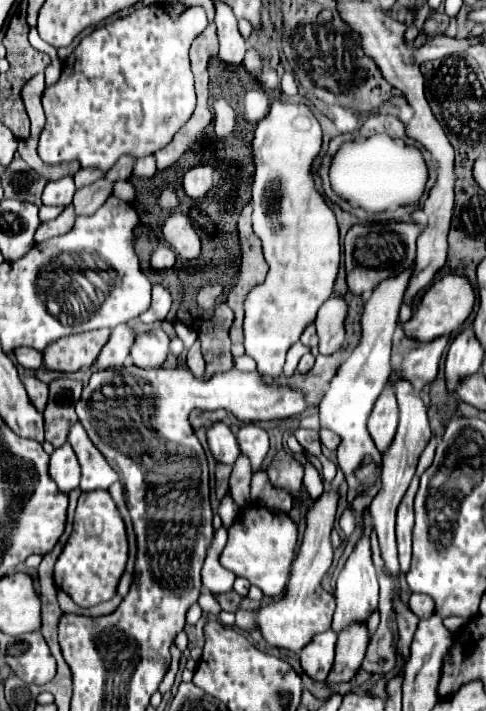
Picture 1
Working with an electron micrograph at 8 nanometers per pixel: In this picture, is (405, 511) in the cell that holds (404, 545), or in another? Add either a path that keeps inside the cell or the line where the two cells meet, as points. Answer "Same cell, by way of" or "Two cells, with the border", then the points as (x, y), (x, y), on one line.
Same cell, by way of (404, 529)

